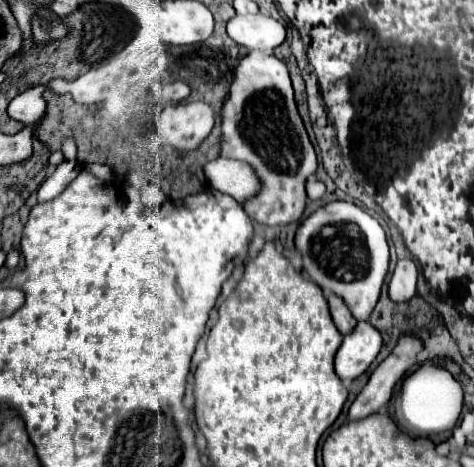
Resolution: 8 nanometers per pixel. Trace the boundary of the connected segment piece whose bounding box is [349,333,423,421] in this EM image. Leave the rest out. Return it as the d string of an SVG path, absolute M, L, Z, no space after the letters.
M411 333L401 335L393 351L387 355L385 361L377 365L367 385L353 401L349 409L349 421L363 419L371 413L377 413L381 407L385 407L393 395L393 387L405 375L405 371L415 365L417 355L421 351L423 351L423 341L419 337Z

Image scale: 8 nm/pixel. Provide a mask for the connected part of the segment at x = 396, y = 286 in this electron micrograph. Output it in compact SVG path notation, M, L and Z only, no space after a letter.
M399 259L389 281L389 297L393 301L409 301L417 293L417 265L413 259Z

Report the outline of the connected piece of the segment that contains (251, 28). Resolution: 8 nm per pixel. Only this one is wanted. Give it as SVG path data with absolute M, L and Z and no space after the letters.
M237 15L227 23L227 33L249 51L273 51L285 41L285 27L265 15Z

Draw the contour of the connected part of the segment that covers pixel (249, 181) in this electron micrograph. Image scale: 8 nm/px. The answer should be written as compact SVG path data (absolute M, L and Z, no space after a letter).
M213 159L205 165L205 175L213 189L231 195L239 205L261 189L261 181L251 165L233 159Z

